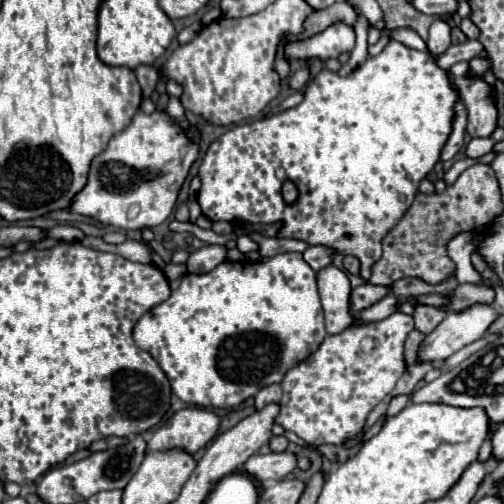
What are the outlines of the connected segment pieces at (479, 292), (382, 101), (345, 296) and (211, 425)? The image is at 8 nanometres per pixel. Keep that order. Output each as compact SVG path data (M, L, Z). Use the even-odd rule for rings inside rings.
M461 284L451 292L451 306L453 310L463 310L467 306L479 304L479 302L493 302L495 298L495 290L491 290L489 286L473 286L473 284Z
M389 42L379 56L367 58L365 64L361 64L359 68L355 68L347 76L339 76L339 74L323 68L307 84L307 88L303 92L303 102L299 106L283 110L283 112L273 114L269 118L259 118L259 120L253 120L253 122L239 124L239 126L227 130L223 136L219 136L209 146L209 150L203 158L203 164L199 168L201 190L197 194L197 202L203 210L203 216L207 216L209 220L227 220L227 222L233 222L233 224L275 224L275 222L281 222L281 230L279 230L281 238L303 240L309 246L331 246L331 250L335 250L337 254L343 254L343 256L351 254L351 256L359 258L359 262L361 262L359 276L363 280L367 280L371 276L371 266L381 258L381 238L407 212L407 208L411 206L411 202L417 194L419 182L433 170L435 162L439 160L441 148L451 134L451 118L453 118L455 100L457 100L457 92L449 86L447 74L433 62L433 58L427 52L409 50L407 46L403 46L399 42ZM287 180L291 180L299 190L299 198L297 198L295 204L287 204L281 196L281 186Z
M325 266L317 272L317 290L321 296L323 312L325 312L325 328L329 334L339 334L351 326L351 312L349 312L349 294L351 284L343 270Z
M183 408L179 412L175 412L167 422L161 424L161 428L153 434L153 438L147 442L147 452L153 450L169 450L169 448L183 448L189 454L195 454L199 448L203 448L207 442L211 442L215 438L215 434L219 432L219 416L207 408Z

